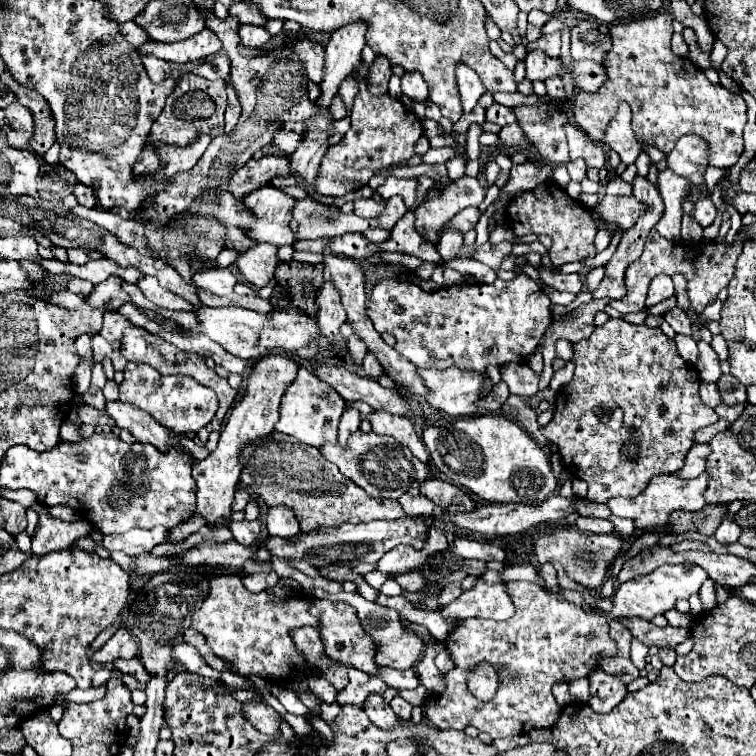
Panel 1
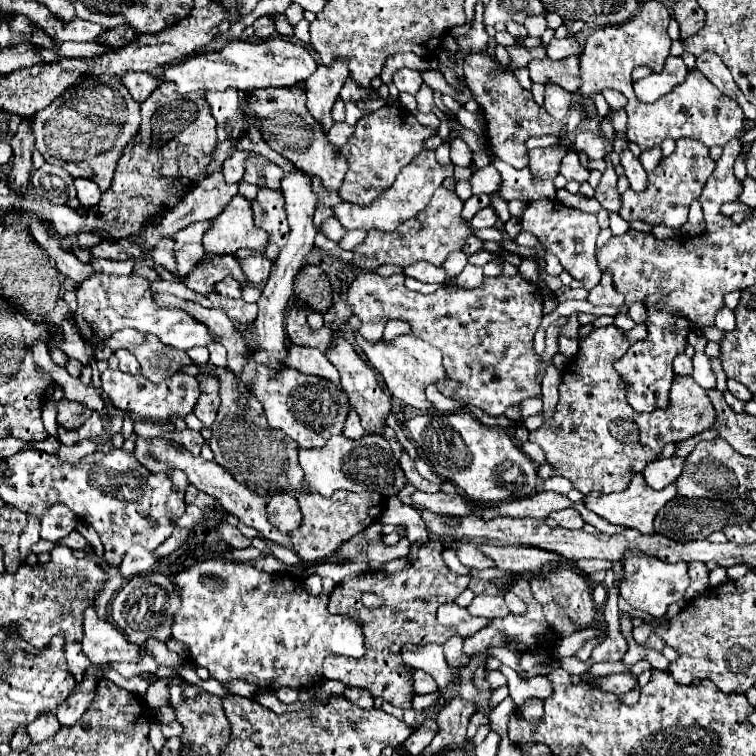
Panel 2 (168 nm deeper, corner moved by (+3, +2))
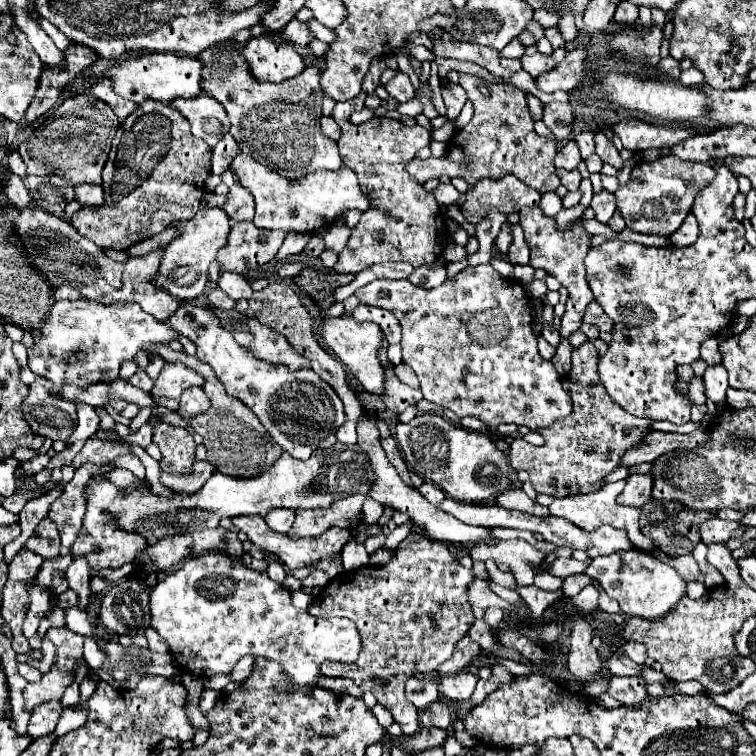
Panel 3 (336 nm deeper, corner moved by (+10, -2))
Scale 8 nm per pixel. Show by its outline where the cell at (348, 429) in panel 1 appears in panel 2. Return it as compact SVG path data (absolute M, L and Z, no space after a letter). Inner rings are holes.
M351 408L349 410L349 416L347 416L347 422L345 422L345 428L343 428L343 436L345 438L351 438L351 440L357 440L361 438L365 432L361 428L361 422L359 422L359 414L355 414L355 410Z

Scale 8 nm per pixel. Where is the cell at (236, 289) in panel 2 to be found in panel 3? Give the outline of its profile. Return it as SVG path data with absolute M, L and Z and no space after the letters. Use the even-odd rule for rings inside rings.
M222 272L218 278L218 288L222 288L232 300L248 300L252 296L252 288L250 282L236 272Z

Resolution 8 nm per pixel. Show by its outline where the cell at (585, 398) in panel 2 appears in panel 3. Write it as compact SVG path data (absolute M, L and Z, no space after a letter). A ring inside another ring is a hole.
M584 342L580 348L574 348L572 370L570 370L570 374L566 374L562 378L562 386L570 394L572 404L574 404L572 414L568 418L560 418L560 422L556 422L556 426L542 430L542 436L546 438L544 446L532 446L524 438L516 438L514 444L510 446L512 468L526 470L530 474L530 482L534 484L534 488L540 494L550 494L554 498L568 498L574 494L588 494L588 492L600 490L604 484L604 478L620 466L622 456L630 448L640 444L646 434L652 432L650 430L652 420L642 420L642 418L636 418L636 416L620 410L620 406L612 404L608 394L604 394L604 388L600 386L600 376L598 376L598 362L600 362L600 354L592 342Z

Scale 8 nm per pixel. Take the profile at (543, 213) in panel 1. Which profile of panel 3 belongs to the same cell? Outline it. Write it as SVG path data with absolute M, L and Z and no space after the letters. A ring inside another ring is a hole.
M524 208L518 214L520 214L520 226L524 230L524 238L530 246L530 266L544 268L548 274L556 276L570 294L568 302L566 302L566 312L562 316L562 330L560 330L560 336L568 338L572 332L576 332L582 326L584 310L586 310L588 302L592 302L592 290L588 288L586 270L584 270L584 258L590 250L590 234L584 230L582 220L572 222L570 228L566 228L566 230L558 230L556 220L546 216L540 208L536 208L536 210Z

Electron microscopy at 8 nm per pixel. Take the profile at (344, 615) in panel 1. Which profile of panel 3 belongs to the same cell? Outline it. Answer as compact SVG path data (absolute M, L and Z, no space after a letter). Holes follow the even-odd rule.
M408 534L398 546L394 560L386 566L364 566L354 572L342 572L340 576L330 580L330 584L314 598L312 606L318 608L310 608L310 612L316 610L316 616L320 618L346 616L354 620L362 634L362 652L354 664L324 662L324 666L320 668L322 674L350 676L364 692L372 692L378 698L378 702L390 710L390 714L400 724L406 736L416 734L416 730L420 730L418 708L412 706L412 702L408 702L404 694L406 680L420 670L430 672L432 668L438 668L438 664L452 656L456 642L468 634L474 622L474 614L468 604L466 588L472 580L474 574L456 562L446 544L428 540L422 534Z

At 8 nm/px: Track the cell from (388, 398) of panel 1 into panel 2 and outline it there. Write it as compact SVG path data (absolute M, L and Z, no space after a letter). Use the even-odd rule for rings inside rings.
M289 346L287 358L283 360L285 366L297 368L303 374L315 374L321 378L327 378L339 386L339 374L335 366L325 358L323 352L309 348L309 346Z

